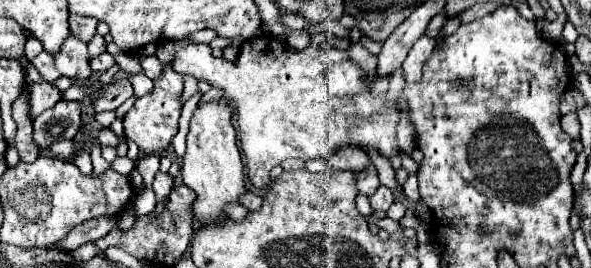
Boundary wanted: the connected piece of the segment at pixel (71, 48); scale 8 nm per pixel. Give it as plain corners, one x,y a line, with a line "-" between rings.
69,35
61,49
53,55
55,59
55,67
61,75
65,77
79,77
79,83
87,81
91,75
91,67
89,67
89,53
87,53
87,45
77,39
75,35

